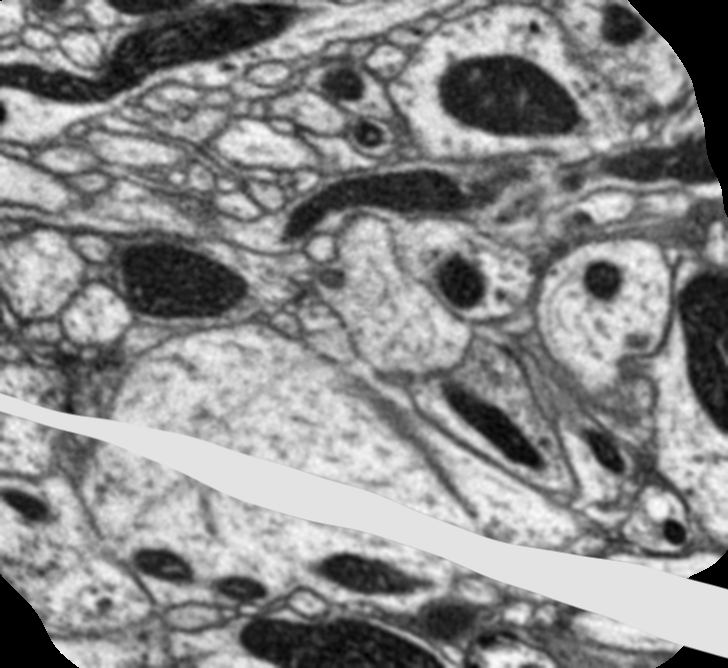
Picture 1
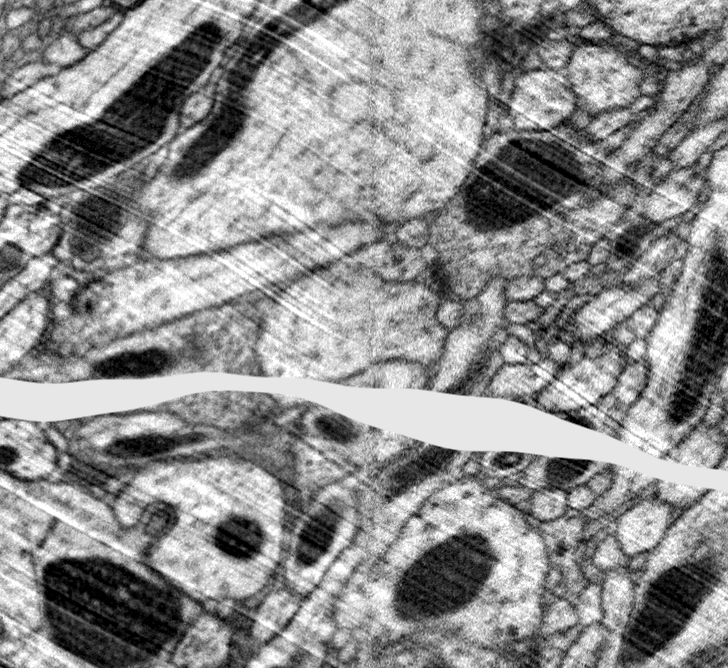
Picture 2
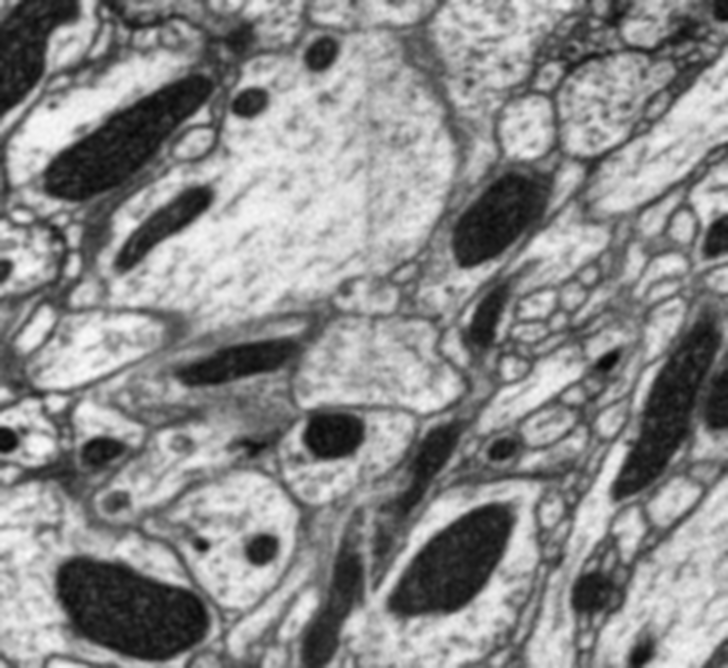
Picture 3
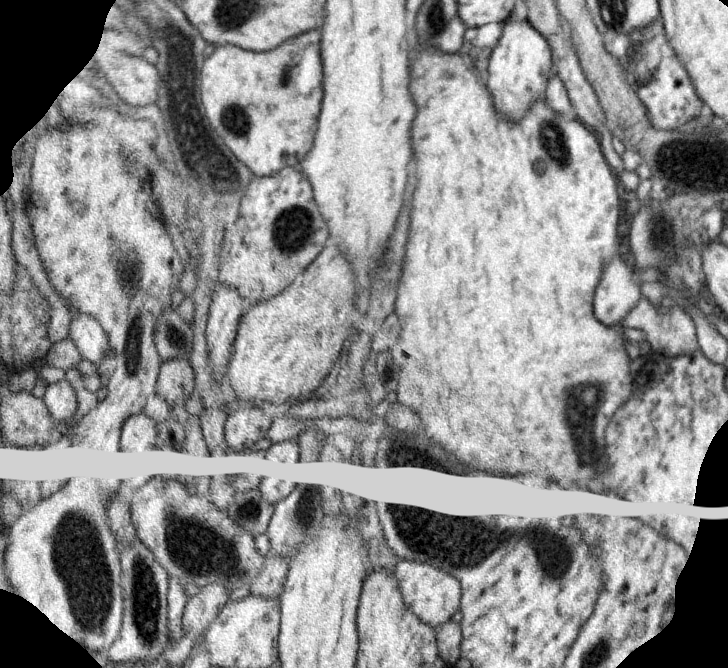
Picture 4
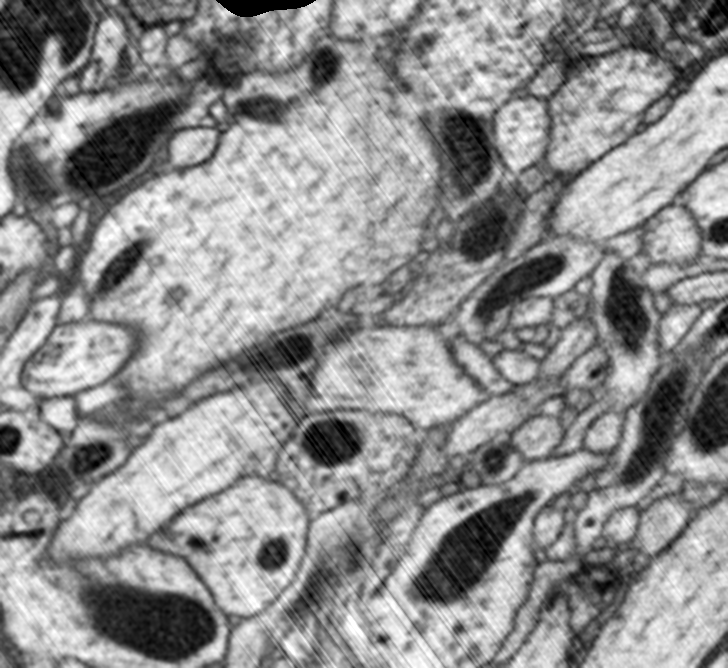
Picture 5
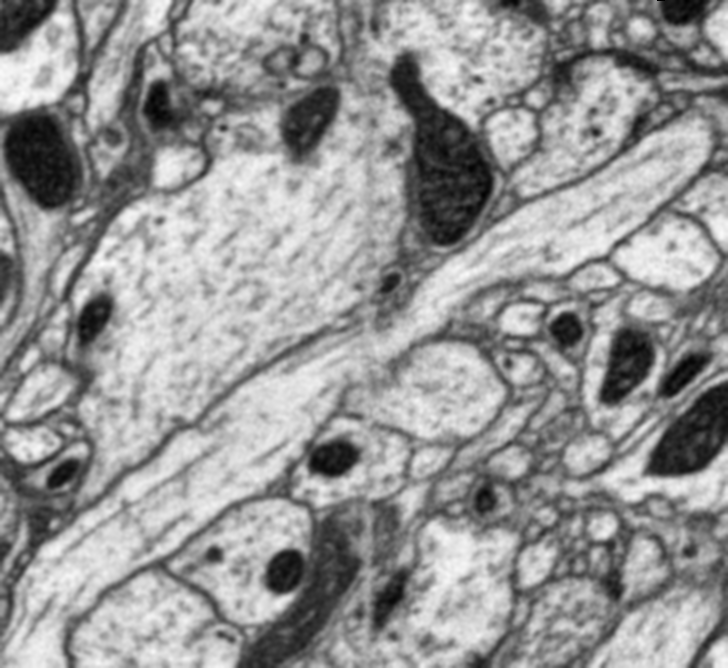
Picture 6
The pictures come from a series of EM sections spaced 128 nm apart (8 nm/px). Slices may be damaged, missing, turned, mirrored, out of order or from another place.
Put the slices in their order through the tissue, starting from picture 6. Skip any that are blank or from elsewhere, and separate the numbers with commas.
6, 4, 5, 3, 1, 2

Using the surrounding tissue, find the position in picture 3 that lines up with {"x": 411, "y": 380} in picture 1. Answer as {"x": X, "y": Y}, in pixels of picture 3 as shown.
{"x": 287, "y": 326}

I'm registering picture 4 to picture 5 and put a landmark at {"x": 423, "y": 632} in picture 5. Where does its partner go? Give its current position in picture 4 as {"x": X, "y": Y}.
{"x": 92, "y": 190}

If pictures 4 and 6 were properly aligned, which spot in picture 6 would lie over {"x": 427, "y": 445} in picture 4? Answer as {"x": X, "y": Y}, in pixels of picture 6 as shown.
{"x": 429, "y": 204}

